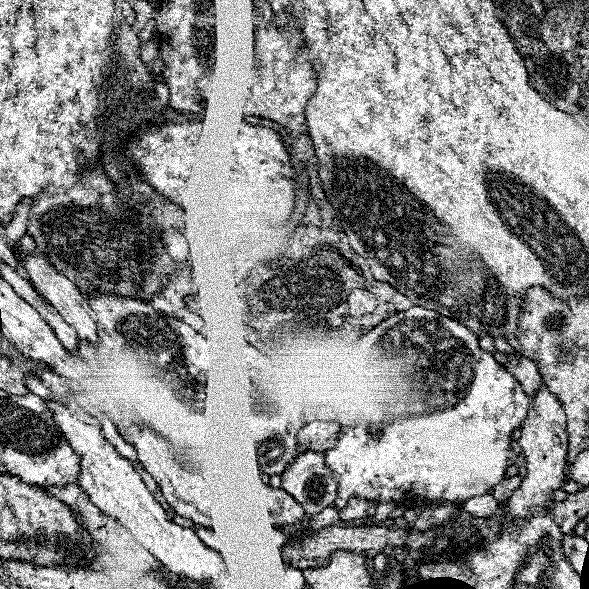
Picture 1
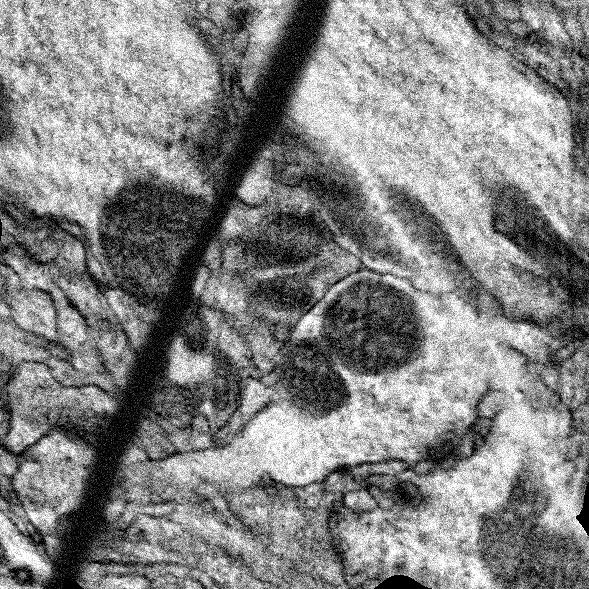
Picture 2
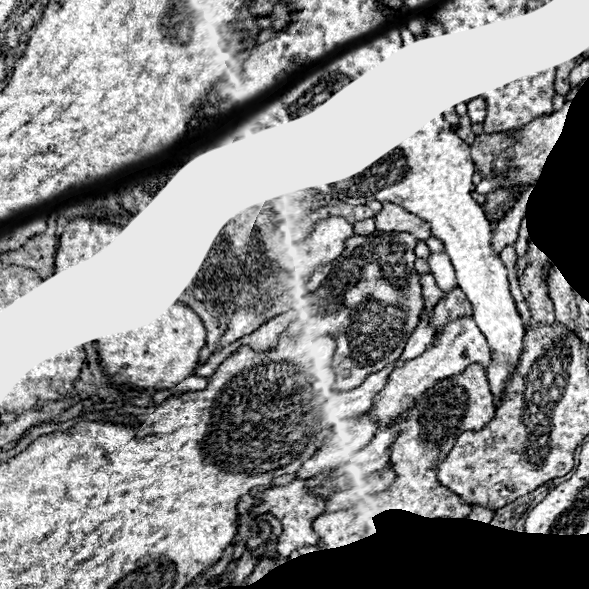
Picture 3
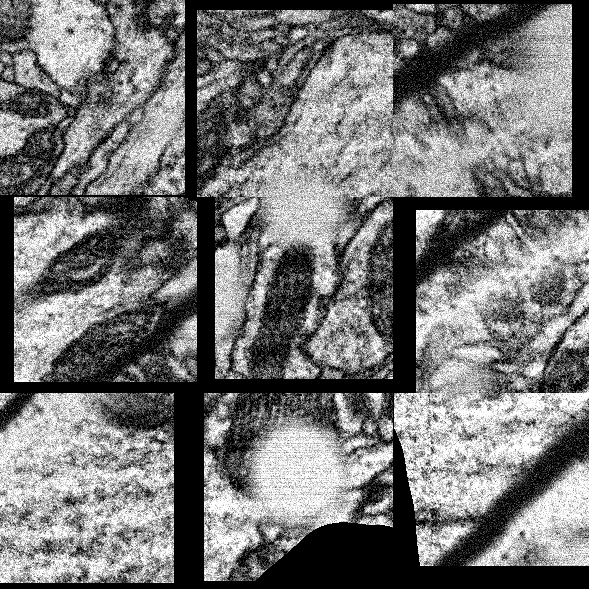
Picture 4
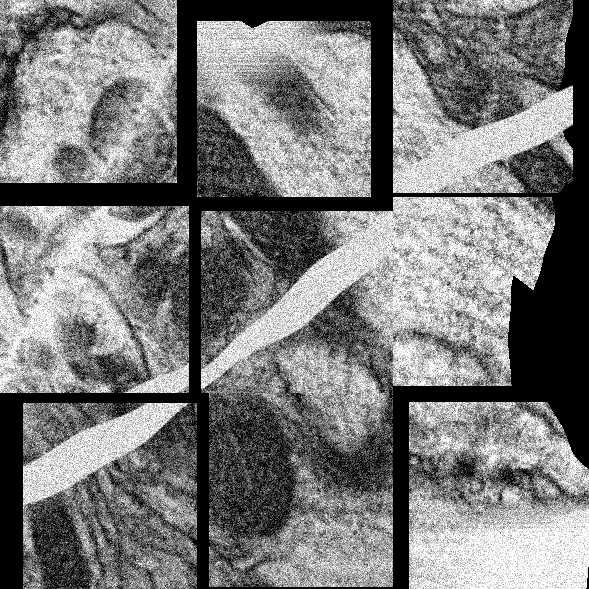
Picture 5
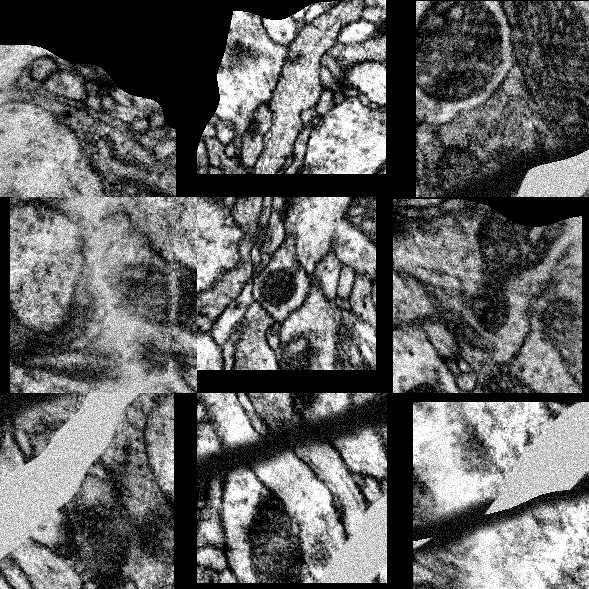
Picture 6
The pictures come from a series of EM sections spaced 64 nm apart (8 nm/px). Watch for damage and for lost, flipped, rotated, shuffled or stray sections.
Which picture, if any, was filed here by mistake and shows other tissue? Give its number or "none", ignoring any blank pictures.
none

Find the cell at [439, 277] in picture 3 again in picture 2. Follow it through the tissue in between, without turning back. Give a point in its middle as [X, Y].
[200, 441]

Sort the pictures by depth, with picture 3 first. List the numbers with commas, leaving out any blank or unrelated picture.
3, 2, 4, 5, 1, 6

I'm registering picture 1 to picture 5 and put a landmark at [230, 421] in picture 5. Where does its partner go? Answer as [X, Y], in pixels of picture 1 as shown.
[149, 268]

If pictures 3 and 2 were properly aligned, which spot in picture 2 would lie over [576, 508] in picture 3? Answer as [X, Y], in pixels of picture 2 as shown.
[2, 562]

